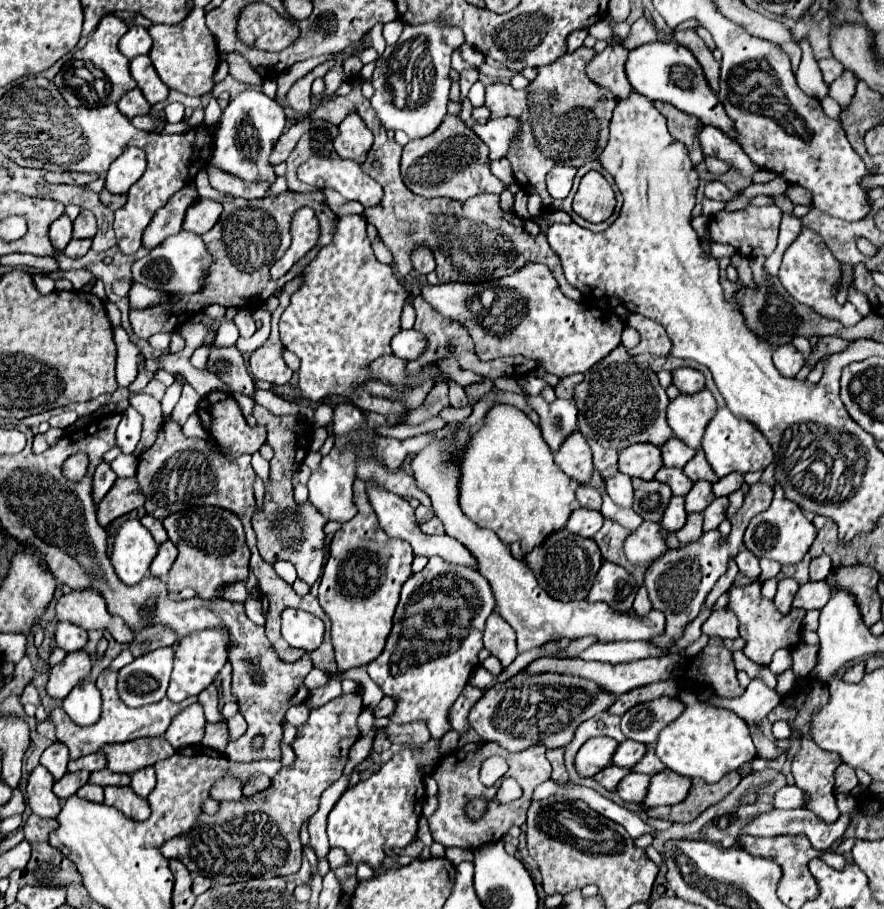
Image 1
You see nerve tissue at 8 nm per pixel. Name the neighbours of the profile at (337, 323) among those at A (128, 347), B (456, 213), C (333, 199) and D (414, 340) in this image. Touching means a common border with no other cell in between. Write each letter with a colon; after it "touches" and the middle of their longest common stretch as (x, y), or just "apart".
A: apart
B: touches (395, 272)
C: touches (350, 214)
D: touches (391, 339)

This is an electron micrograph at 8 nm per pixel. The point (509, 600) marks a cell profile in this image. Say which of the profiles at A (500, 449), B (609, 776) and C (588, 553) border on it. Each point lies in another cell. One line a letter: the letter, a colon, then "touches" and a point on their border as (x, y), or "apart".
A: touches (464, 512)
B: apart
C: touches (538, 582)

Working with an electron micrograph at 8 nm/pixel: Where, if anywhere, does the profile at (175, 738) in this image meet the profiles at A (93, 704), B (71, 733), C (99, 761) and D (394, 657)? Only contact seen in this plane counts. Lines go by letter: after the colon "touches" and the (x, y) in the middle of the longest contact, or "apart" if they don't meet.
A: apart
B: touches (177, 715)
C: apart
D: apart

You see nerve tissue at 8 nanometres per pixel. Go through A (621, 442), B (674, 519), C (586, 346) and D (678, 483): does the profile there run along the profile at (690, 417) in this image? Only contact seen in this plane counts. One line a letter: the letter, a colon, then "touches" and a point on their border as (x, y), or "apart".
A: touches (667, 421)
B: apart
C: apart
D: apart

